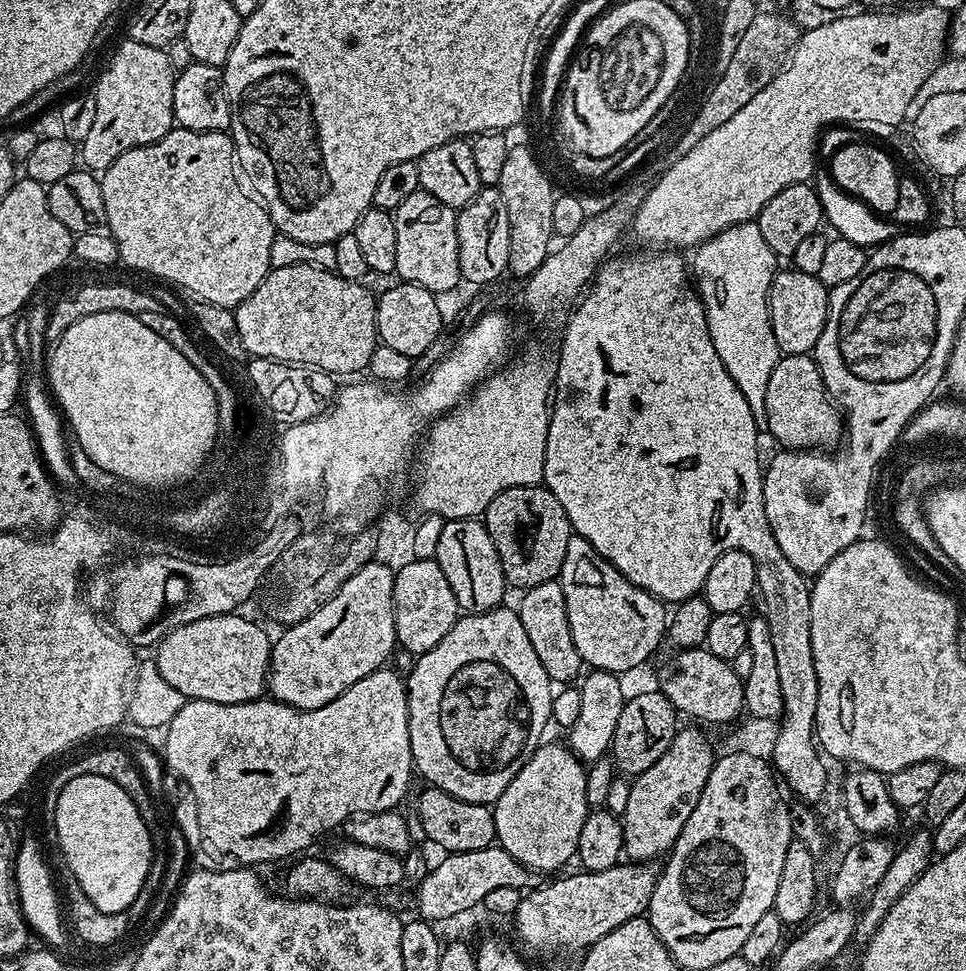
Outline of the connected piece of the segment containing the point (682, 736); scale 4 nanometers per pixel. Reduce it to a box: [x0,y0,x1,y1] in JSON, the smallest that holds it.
[622,727,717,862]

